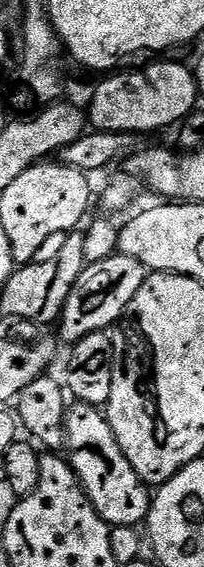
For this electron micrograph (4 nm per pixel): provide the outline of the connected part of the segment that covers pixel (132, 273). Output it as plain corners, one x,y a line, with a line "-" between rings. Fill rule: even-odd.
115,253
110,258
87,264
80,272
72,292
68,292
68,300
60,315
62,326
61,341
73,344
84,340
92,332
109,331
110,325
117,323
126,313
128,304
132,304
132,296
140,292
140,284
148,276
147,268
140,260
132,260
132,256

